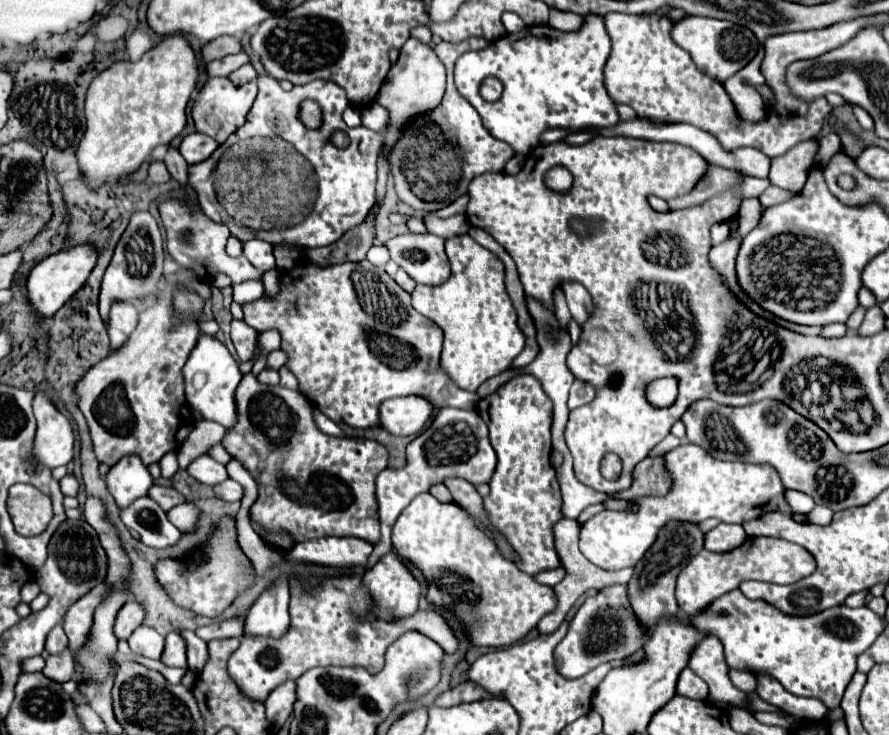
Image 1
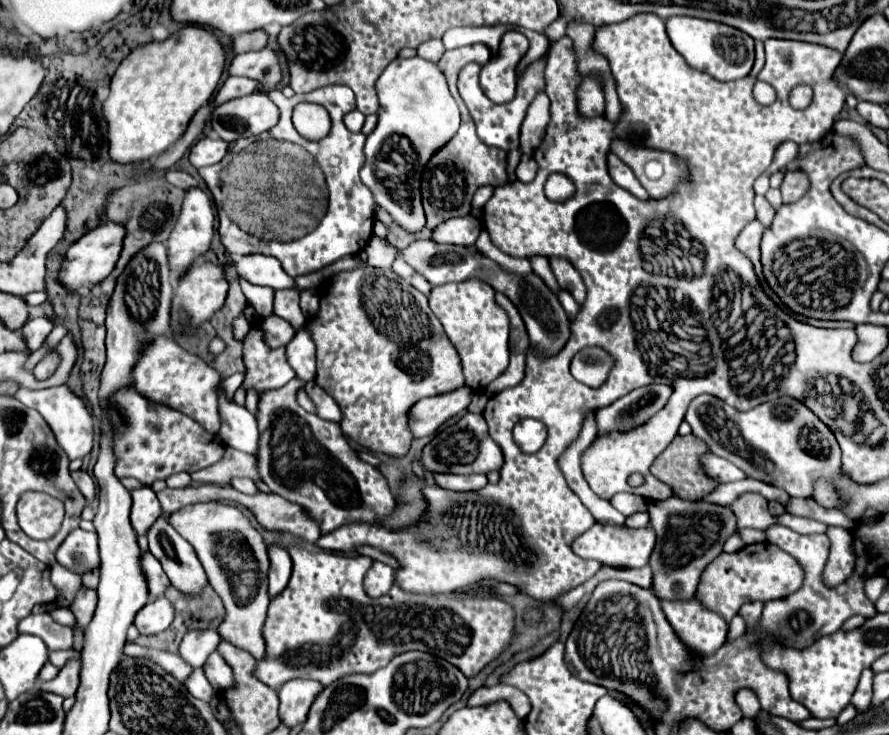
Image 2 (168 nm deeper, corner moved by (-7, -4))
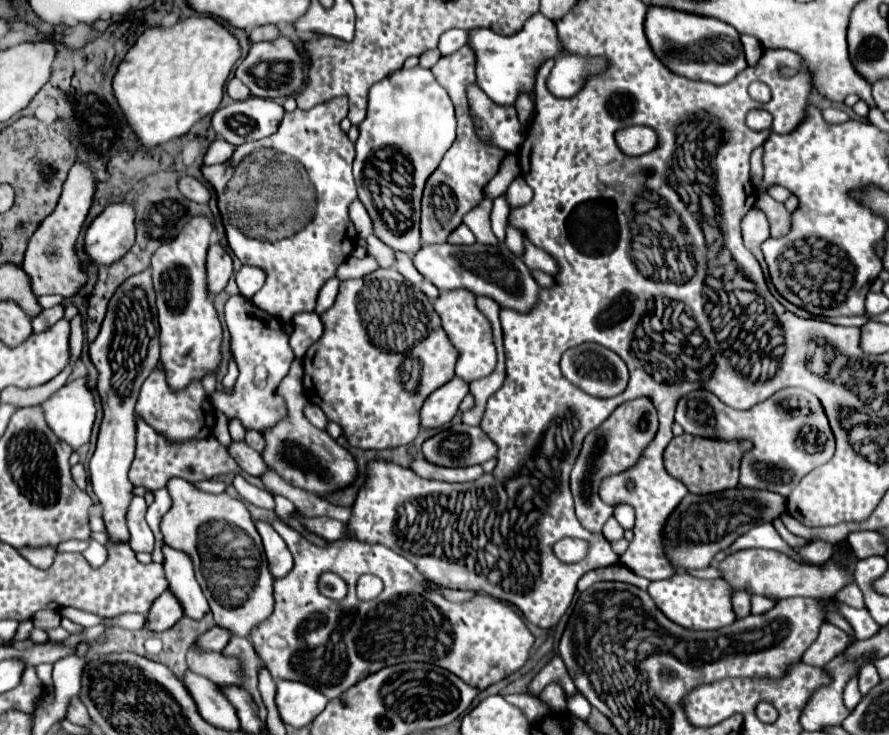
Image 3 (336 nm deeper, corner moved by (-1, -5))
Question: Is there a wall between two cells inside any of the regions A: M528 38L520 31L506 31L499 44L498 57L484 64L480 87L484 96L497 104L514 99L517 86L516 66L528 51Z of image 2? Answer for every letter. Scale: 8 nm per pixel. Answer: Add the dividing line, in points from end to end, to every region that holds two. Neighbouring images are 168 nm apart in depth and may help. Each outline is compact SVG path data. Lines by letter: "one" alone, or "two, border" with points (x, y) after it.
A: one

